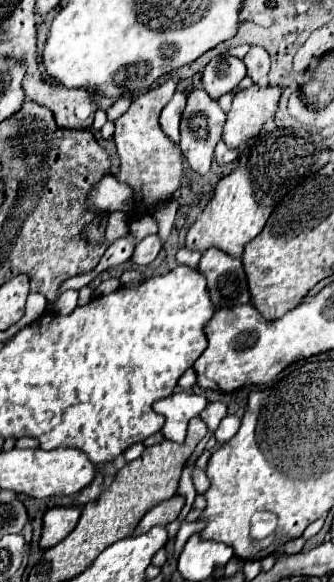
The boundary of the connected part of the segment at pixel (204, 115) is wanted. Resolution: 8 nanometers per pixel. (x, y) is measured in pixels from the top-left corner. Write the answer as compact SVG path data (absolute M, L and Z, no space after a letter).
M194 89L188 95L188 105L182 113L182 123L180 123L180 149L190 167L200 175L206 175L210 169L210 163L214 159L214 147L222 137L224 119L226 119L224 111L214 99L210 99L210 95L204 89Z

